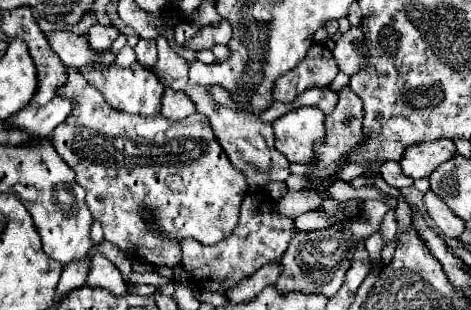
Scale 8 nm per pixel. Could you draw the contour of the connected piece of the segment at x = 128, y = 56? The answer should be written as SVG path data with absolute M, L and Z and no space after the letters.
M125 46L125 48L123 48L119 54L117 54L115 64L117 64L117 66L131 66L135 60L137 60L135 50L133 50L131 46Z

